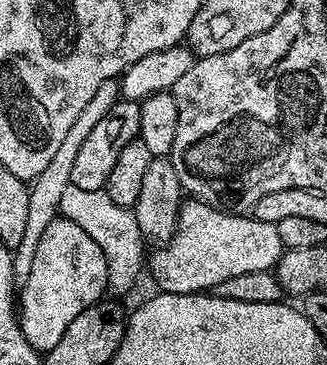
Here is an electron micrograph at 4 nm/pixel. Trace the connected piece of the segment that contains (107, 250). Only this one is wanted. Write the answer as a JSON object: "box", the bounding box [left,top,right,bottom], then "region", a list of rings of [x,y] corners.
{"box":[59,183,145,294],"region":[[[72,183],[65,188],[59,208],[60,215],[78,224],[103,252],[107,260],[108,289],[117,294],[129,291],[136,284],[141,266],[143,270],[145,264],[145,244],[133,210],[116,204],[104,190],[76,188]]]}

